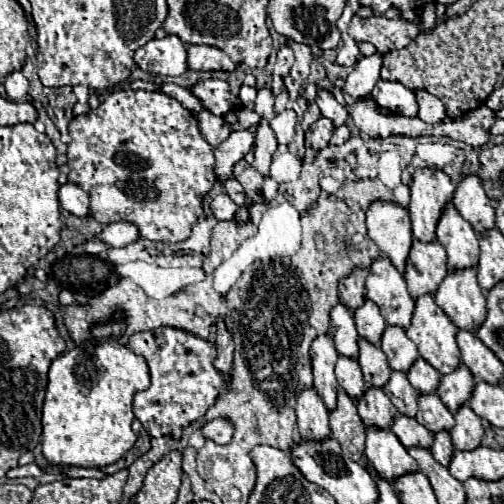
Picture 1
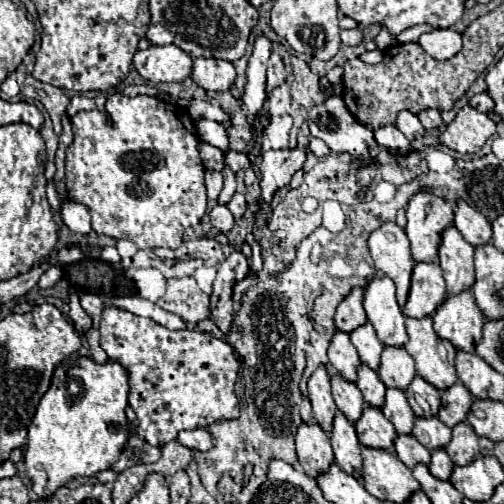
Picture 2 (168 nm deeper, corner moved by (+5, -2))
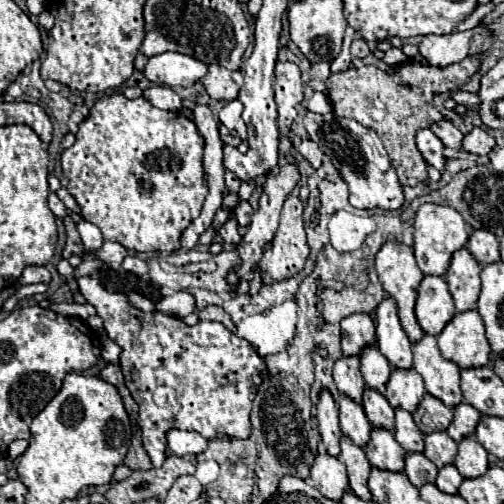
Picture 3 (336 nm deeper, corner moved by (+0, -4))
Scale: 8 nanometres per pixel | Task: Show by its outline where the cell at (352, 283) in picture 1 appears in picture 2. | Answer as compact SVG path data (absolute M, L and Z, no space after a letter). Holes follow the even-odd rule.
M354 288L336 308L336 316L334 316L334 326L340 332L350 334L352 330L356 330L358 326L364 326L366 322L366 312L362 306L364 300L364 290L362 288Z

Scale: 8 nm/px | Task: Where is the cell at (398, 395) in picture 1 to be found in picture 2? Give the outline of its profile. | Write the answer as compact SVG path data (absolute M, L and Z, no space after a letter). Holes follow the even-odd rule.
M396 388L386 390L386 404L382 408L382 414L394 424L398 434L412 434L414 414L402 390Z

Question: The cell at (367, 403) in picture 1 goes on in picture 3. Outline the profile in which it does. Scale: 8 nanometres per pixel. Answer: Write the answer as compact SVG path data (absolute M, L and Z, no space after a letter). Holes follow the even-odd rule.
M373 428L371 438L365 444L365 454L371 466L401 472L405 466L405 450L397 444L395 436L387 428Z

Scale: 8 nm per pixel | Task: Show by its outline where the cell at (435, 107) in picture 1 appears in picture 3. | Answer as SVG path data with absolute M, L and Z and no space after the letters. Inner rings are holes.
M439 120L431 126L433 134L451 150L461 150L461 140L463 140L463 132L459 128L455 128L449 120Z

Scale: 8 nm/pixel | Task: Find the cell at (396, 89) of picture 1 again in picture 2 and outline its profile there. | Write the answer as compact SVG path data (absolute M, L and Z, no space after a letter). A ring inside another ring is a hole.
M402 110L400 114L398 114L398 120L396 120L396 126L398 126L398 130L408 138L408 140L416 140L416 138L422 138L424 136L424 126L420 124L420 120L418 120L418 116L414 116L412 112L408 112L408 110Z

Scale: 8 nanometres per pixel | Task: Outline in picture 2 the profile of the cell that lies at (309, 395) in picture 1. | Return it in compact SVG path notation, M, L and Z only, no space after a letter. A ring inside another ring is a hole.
M302 424L296 434L296 452L298 452L298 462L304 468L304 472L312 478L318 478L332 466L334 462L334 452L330 446L330 436L318 426L308 426Z

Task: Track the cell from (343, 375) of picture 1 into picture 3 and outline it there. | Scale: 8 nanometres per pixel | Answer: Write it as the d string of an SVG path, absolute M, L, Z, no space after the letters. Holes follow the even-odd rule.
M345 394L339 398L339 420L341 420L341 430L345 436L349 436L357 446L367 444L371 422L367 420L363 406Z

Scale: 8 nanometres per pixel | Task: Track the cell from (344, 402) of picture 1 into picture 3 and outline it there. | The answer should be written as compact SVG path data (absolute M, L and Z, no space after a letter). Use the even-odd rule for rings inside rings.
M341 436L341 454L339 460L347 466L347 476L349 476L349 486L351 490L361 498L361 500L369 500L371 492L367 488L367 478L369 478L369 470L371 464L363 452L361 446L353 444L349 436Z

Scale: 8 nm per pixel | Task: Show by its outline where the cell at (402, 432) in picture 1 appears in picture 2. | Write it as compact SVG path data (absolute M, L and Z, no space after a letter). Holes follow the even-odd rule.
M398 436L394 442L394 450L396 456L408 466L416 466L416 464L430 464L430 452L414 438L414 436Z

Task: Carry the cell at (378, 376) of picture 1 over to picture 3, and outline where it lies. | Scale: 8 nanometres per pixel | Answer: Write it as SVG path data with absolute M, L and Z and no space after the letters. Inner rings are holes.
M367 386L365 394L363 394L363 408L365 408L365 414L373 426L393 430L395 410L381 392Z

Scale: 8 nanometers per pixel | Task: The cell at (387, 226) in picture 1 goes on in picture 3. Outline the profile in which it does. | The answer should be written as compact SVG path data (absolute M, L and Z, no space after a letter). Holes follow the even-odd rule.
M389 240L385 242L379 252L375 254L375 270L377 270L377 276L385 288L385 292L397 302L397 308L399 308L399 318L401 318L401 326L403 330L407 332L409 340L411 342L417 342L421 336L423 336L423 330L421 326L417 324L417 318L415 318L415 298L417 298L417 290L419 290L419 284L423 280L423 272L419 270L417 262L415 262L415 256L413 256L413 248L407 246L407 244L401 244L401 242L395 242L395 240Z

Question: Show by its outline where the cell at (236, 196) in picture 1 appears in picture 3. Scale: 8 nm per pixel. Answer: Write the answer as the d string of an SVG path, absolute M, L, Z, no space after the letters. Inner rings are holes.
M239 202L235 206L235 218L237 218L239 226L249 226L251 216L253 216L253 208L251 208L249 202Z

